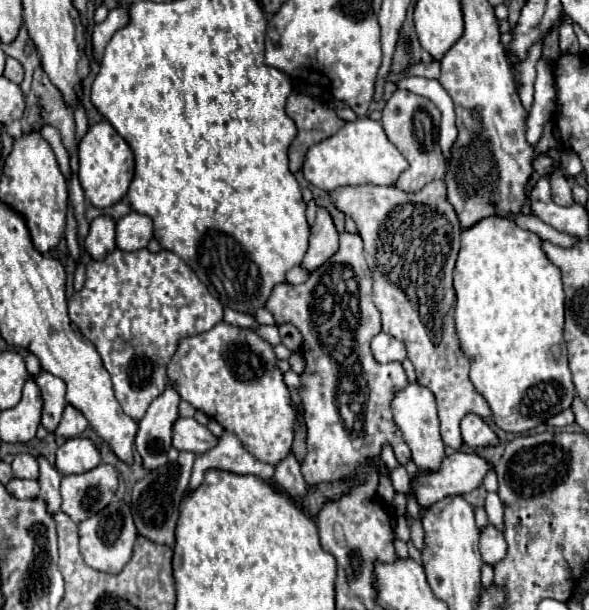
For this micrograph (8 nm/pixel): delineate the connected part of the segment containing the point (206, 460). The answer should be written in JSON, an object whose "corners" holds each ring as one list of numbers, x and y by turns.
{"corners":[[227,431,221,435,217,447,209,449,207,453,203,453,201,457,195,459,187,491,197,489,203,483,205,471,209,471,209,469,229,471,229,473,237,473,237,475,255,475,259,479,271,479,273,471,275,471,273,465,253,459,253,455,249,455,249,451,245,451,245,447,241,447,241,441,233,433,227,433]]}

